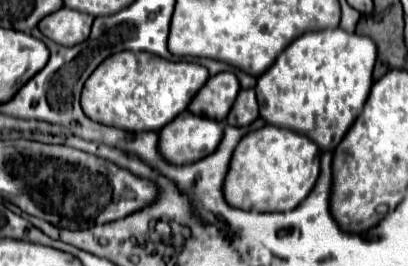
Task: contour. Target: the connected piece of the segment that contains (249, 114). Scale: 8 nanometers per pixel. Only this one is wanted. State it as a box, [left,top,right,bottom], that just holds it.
[226,89,258,127]

